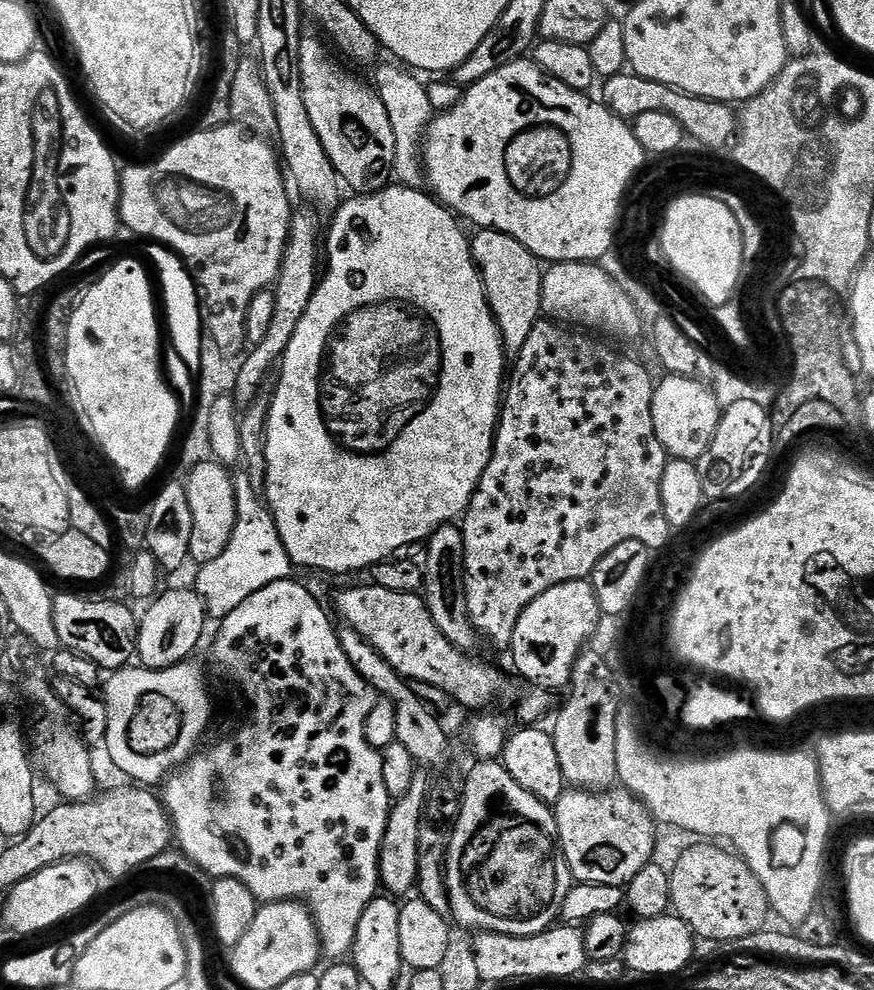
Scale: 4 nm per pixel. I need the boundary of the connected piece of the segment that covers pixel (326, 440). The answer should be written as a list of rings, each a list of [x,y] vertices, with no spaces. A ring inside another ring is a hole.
[[[389,186],[385,188],[383,192],[356,194],[351,198],[353,200],[345,199],[331,217],[331,220],[333,219],[332,229],[330,229],[329,232],[327,229],[326,232],[326,268],[328,264],[328,273],[326,273],[325,276],[323,273],[322,279],[317,283],[316,293],[310,298],[310,306],[306,306],[306,314],[302,314],[302,322],[298,322],[298,330],[294,330],[294,338],[290,338],[290,346],[284,351],[282,367],[279,369],[280,381],[278,382],[277,393],[274,394],[272,409],[269,412],[268,433],[265,435],[265,452],[262,455],[266,462],[263,491],[266,493],[266,503],[268,505],[270,519],[275,522],[278,534],[282,538],[282,546],[286,546],[288,556],[297,569],[313,568],[316,572],[360,572],[363,568],[364,571],[370,570],[374,565],[381,564],[383,560],[388,560],[395,552],[402,550],[402,546],[410,546],[411,544],[419,544],[427,541],[428,537],[431,536],[433,532],[437,532],[444,524],[459,521],[464,513],[467,512],[470,502],[474,498],[474,494],[480,485],[482,474],[486,470],[486,466],[492,457],[492,447],[496,445],[496,426],[500,423],[500,410],[506,391],[506,368],[504,372],[506,353],[504,350],[504,339],[500,333],[500,327],[496,321],[496,316],[492,313],[492,307],[488,301],[488,295],[484,289],[480,271],[476,269],[469,237],[467,235],[464,237],[463,230],[456,225],[456,223],[458,223],[457,217],[453,215],[449,209],[445,208],[439,200],[433,198],[427,191],[421,190],[420,188]],[[405,306],[408,307],[408,312],[422,310],[422,314],[430,314],[430,318],[439,321],[440,328],[443,329],[444,354],[440,356],[440,364],[444,364],[444,384],[440,384],[440,400],[436,400],[436,408],[420,408],[420,412],[392,412],[392,416],[388,416],[388,412],[360,412],[360,420],[356,420],[356,424],[344,424],[344,420],[340,420],[340,416],[344,416],[344,412],[332,412],[332,408],[336,408],[336,404],[340,404],[340,408],[344,408],[344,396],[340,396],[340,392],[344,392],[344,376],[328,376],[328,371],[325,369],[327,358],[330,358],[330,352],[336,352],[336,356],[344,356],[344,332],[341,329],[342,325],[348,328],[348,340],[356,340],[356,344],[360,344],[360,348],[356,348],[356,352],[364,352],[364,364],[368,364],[368,360],[376,360],[376,364],[380,364],[380,368],[384,368],[384,364],[388,364],[388,356],[384,356],[384,352],[388,352],[388,340],[392,340],[392,336],[388,336],[388,324],[400,324],[400,312],[404,312]],[[350,314],[355,314],[356,320],[360,320],[360,324],[344,324],[346,318],[350,318]],[[404,416],[412,416],[412,428],[404,428]]]

